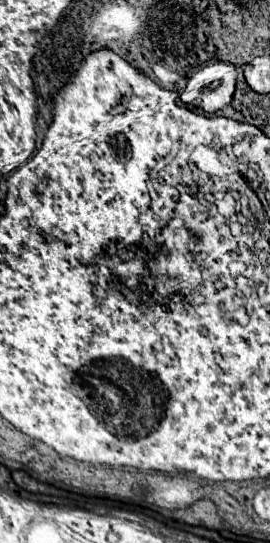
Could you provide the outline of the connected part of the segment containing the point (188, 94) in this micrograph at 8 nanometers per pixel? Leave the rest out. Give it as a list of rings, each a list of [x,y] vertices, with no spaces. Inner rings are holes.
[[[212,62],[192,74],[180,100],[204,112],[218,112],[232,102],[236,88],[236,68],[228,62]]]

